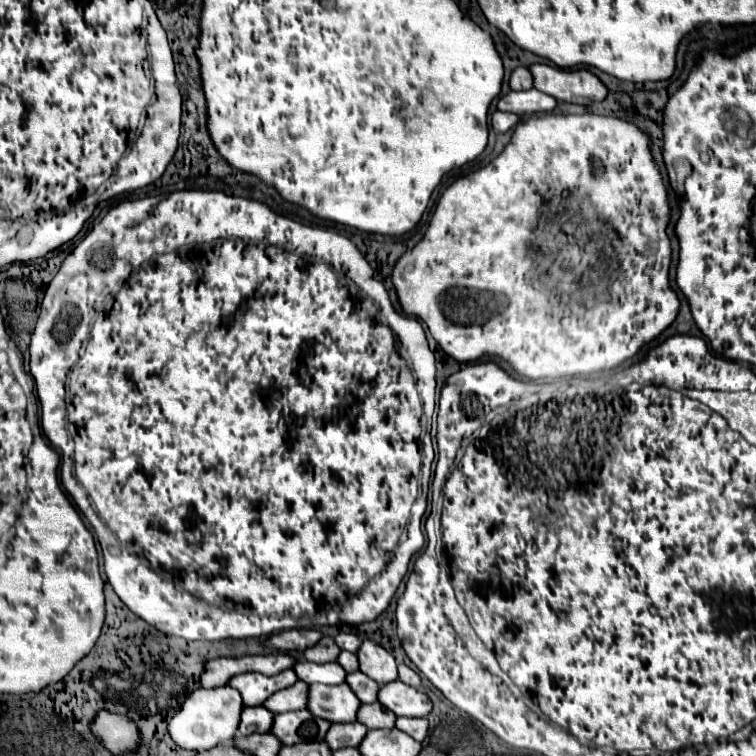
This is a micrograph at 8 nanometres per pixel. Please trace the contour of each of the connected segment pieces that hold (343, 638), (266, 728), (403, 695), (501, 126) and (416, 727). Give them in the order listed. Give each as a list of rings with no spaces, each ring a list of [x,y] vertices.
[[[338,634],[336,636],[336,644],[340,646],[340,650],[348,650],[348,652],[356,652],[360,650],[360,638],[356,634]]]
[[[264,706],[244,708],[238,730],[242,736],[250,736],[256,732],[270,732],[272,730],[272,718],[274,718],[274,714],[270,710],[264,710]]]
[[[400,680],[382,686],[378,700],[396,716],[428,716],[432,712],[430,698]]]
[[[496,110],[492,114],[492,128],[496,132],[508,132],[510,128],[514,128],[516,124],[520,122],[520,116],[518,114],[512,114],[512,112],[500,112]]]
[[[398,718],[396,728],[410,734],[418,742],[422,742],[428,736],[428,720],[426,718]]]

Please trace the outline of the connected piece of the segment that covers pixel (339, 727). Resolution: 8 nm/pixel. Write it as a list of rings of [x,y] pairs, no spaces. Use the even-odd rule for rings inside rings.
[[[344,722],[344,724],[332,724],[326,742],[332,750],[340,750],[346,746],[360,746],[364,736],[368,734],[368,728],[360,722]]]

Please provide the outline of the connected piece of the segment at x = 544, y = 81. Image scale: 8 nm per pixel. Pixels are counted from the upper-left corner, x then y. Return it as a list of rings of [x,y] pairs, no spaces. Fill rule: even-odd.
[[[548,64],[530,66],[534,76],[534,88],[546,92],[558,100],[588,106],[592,102],[602,102],[608,96],[604,82],[586,68],[556,68]]]

